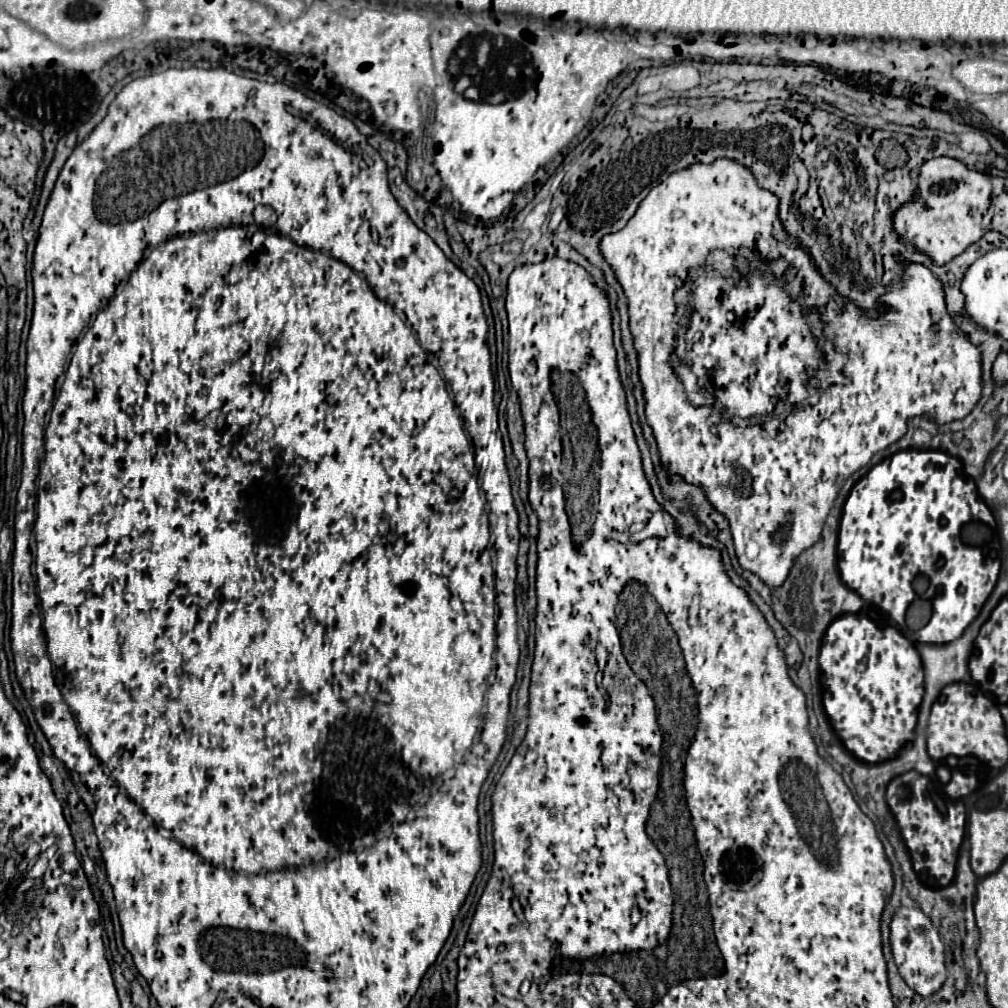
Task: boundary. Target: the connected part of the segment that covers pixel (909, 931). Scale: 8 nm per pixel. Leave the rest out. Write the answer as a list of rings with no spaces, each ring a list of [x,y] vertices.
[[[900,907],[890,923],[890,943],[894,961],[902,979],[908,983],[922,997],[930,997],[936,993],[942,983],[946,981],[946,967],[944,967],[944,943],[932,925],[932,921],[922,913],[918,907]]]

